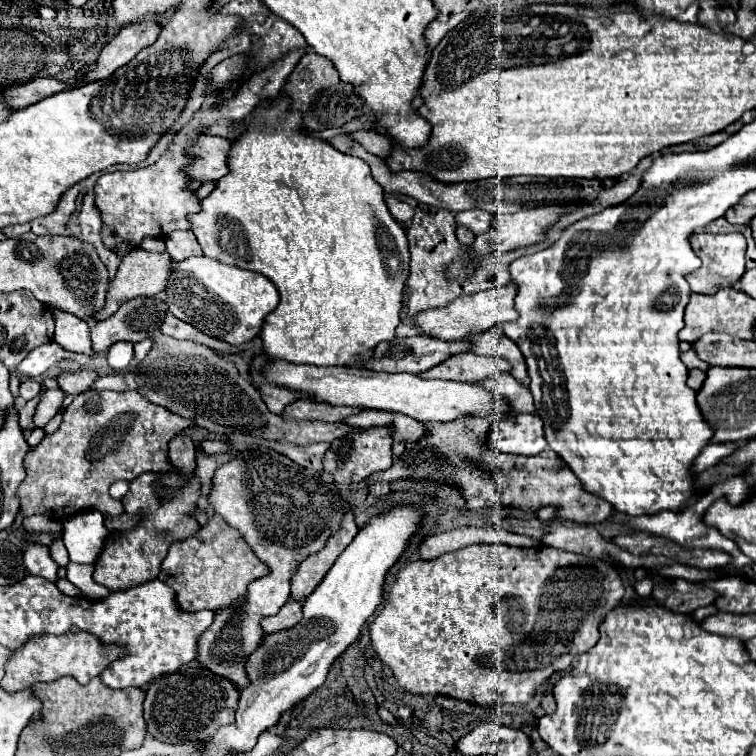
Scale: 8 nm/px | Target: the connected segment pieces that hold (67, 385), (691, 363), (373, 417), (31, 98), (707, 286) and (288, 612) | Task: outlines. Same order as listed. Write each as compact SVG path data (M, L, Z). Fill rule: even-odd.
M82 371L82 373L62 373L58 377L58 385L64 393L72 393L72 395L78 395L86 389L90 389L90 385L94 383L98 375L94 371Z
M686 351L686 353L682 353L682 363L684 363L688 369L692 369L692 367L698 367L698 369L702 369L702 371L708 369L708 365L706 365L704 361L700 361L700 359L696 357L694 351Z
M364 409L360 413L354 413L350 417L346 417L342 423L350 425L350 427L376 427L376 425L390 425L392 423L392 413L388 411L374 411L374 409Z
M42 77L42 79L34 79L30 83L24 85L14 85L2 91L2 101L6 105L10 105L12 109L22 109L28 107L44 97L50 97L58 91L64 89L64 83L60 83L54 77Z
M694 233L690 243L698 257L702 259L702 267L688 275L692 293L714 295L724 287L732 287L744 273L744 253L746 253L746 239L742 233L728 233L728 235L710 235L710 233Z
M288 601L282 605L278 615L272 617L262 617L262 629L266 633L276 633L282 629L294 627L302 617L302 603L300 601Z

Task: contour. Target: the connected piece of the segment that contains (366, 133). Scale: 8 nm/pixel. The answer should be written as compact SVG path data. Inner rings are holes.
M359 130L351 132L350 136L367 151L380 157L388 156L392 148L391 140L375 130Z

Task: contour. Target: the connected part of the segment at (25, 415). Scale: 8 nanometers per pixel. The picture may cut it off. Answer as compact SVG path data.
M42 393L36 395L32 401L26 401L26 405L24 405L22 409L18 409L20 427L22 427L24 431L32 431L32 429L34 429L34 425L32 425L32 415L34 415L34 409L36 409L36 405L40 403L40 399L42 399Z

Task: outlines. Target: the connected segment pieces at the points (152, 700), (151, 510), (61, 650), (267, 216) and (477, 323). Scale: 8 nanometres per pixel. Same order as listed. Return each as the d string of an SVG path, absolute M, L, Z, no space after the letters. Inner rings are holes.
M190 667L162 675L150 683L146 691L146 727L152 737L162 743L186 743L186 741L206 741L214 737L216 729L234 723L234 713L238 709L238 687L206 667Z
M150 471L130 483L130 491L122 499L124 513L138 515L140 523L128 531L110 533L100 557L94 563L94 581L110 591L124 591L156 579L170 545L194 537L194 533L200 529L200 523L196 521L196 507L200 499L198 475L192 473L184 477L186 483L180 489L166 489L166 493L158 493L164 487L160 485L158 477L160 473Z
M64 633L64 635L44 635L32 637L24 647L12 653L6 663L6 675L2 679L2 687L6 691L22 691L32 687L36 681L56 681L60 677L74 677L78 683L86 685L92 677L100 675L100 671L116 657L112 649L104 649L104 645L90 633Z
M280 93L274 101L272 99L264 99L254 111L252 117L236 123L240 127L244 127L244 131L230 139L230 153L228 153L228 169L230 173L226 177L222 177L216 187L212 189L212 193L202 199L202 209L198 213L192 213L188 217L190 225L192 225L192 233L196 235L202 251L206 257L212 257L220 263L226 265L236 265L240 269L248 269L248 271L258 271L262 275L266 275L278 289L280 293L280 305L266 317L266 323L262 327L262 343L264 343L264 355L258 357L252 367L252 381L254 385L258 385L262 399L268 403L268 409L272 413L282 413L284 405L292 403L294 399L298 399L300 395L276 385L270 385L268 381L264 381L262 377L262 367L266 357L268 359L286 359L292 363L310 363L310 365L354 365L366 357L370 357L372 349L380 343L380 341L390 341L394 337L394 329L400 323L400 311L402 311L402 293L404 293L404 283L408 279L410 273L410 251L408 251L408 241L406 241L406 233L402 229L400 223L394 221L394 217L390 215L386 203L384 203L384 191L382 187L374 181L370 167L358 159L358 157L350 157L346 153L338 153L338 149L334 149L328 141L310 137L304 133L302 129L302 117L298 117L298 113L294 113L290 109L290 101L286 99L284 93Z
M508 283L504 287L494 287L490 291L462 295L454 299L450 305L444 305L442 309L428 309L426 313L418 313L418 317L412 317L412 319L422 335L442 337L444 341L462 341L470 333L486 331L496 327L498 323L518 319L518 313L514 309L514 293L516 293L516 285Z

